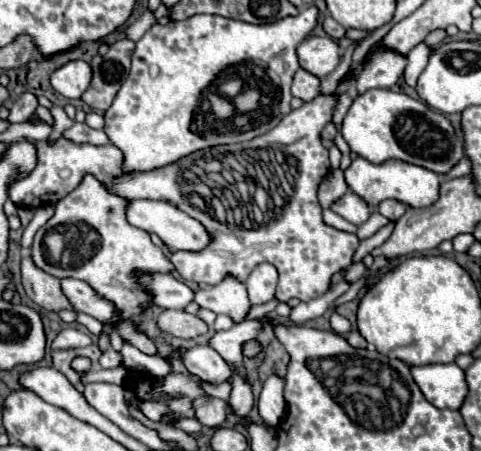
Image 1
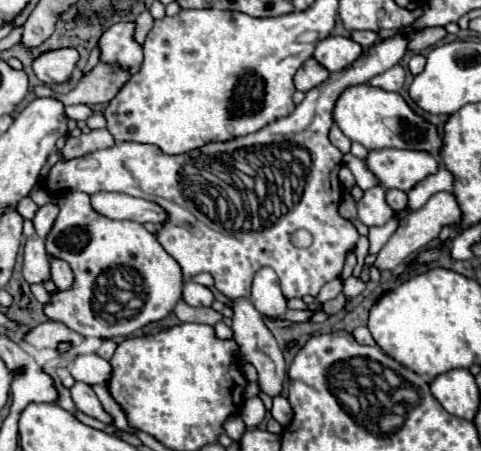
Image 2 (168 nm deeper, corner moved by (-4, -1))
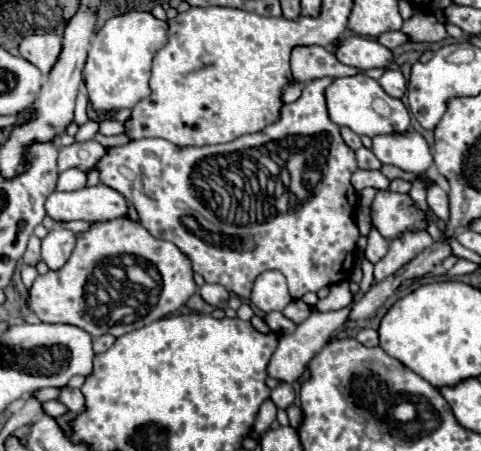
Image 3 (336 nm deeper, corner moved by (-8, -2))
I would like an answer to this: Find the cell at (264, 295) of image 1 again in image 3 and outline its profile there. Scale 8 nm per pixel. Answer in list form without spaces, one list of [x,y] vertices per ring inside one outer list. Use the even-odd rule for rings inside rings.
[[[268,270],[262,272],[254,286],[252,286],[252,296],[250,302],[254,306],[258,306],[262,312],[274,312],[274,310],[284,310],[284,306],[288,302],[292,302],[288,288],[286,288],[286,280],[280,272],[276,270]]]

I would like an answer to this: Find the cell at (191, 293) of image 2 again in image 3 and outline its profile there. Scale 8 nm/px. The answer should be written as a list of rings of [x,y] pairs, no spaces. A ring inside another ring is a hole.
[[[204,284],[198,292],[200,292],[200,296],[202,296],[208,304],[212,304],[212,306],[216,306],[216,308],[226,308],[226,306],[228,306],[230,292],[228,292],[224,286],[220,286],[220,284]]]

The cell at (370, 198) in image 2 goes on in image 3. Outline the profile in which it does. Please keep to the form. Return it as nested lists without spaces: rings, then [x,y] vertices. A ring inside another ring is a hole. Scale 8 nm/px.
[[[378,190],[372,202],[372,226],[386,238],[394,240],[406,230],[418,232],[428,226],[428,212],[414,208],[408,194]]]

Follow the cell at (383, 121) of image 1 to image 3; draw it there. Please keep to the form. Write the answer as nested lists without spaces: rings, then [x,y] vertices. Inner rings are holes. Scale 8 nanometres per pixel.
[[[366,74],[342,76],[334,78],[332,84],[326,88],[326,106],[330,120],[338,126],[348,126],[360,136],[376,136],[376,134],[390,134],[390,132],[406,132],[410,128],[410,116],[402,100],[388,96],[376,80]]]

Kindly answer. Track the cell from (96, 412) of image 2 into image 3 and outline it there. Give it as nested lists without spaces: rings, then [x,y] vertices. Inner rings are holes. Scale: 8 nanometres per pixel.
[[[70,386],[60,388],[58,402],[62,402],[74,414],[78,414],[78,412],[84,410],[84,396],[82,396],[82,392],[76,390],[76,388],[70,388]]]

